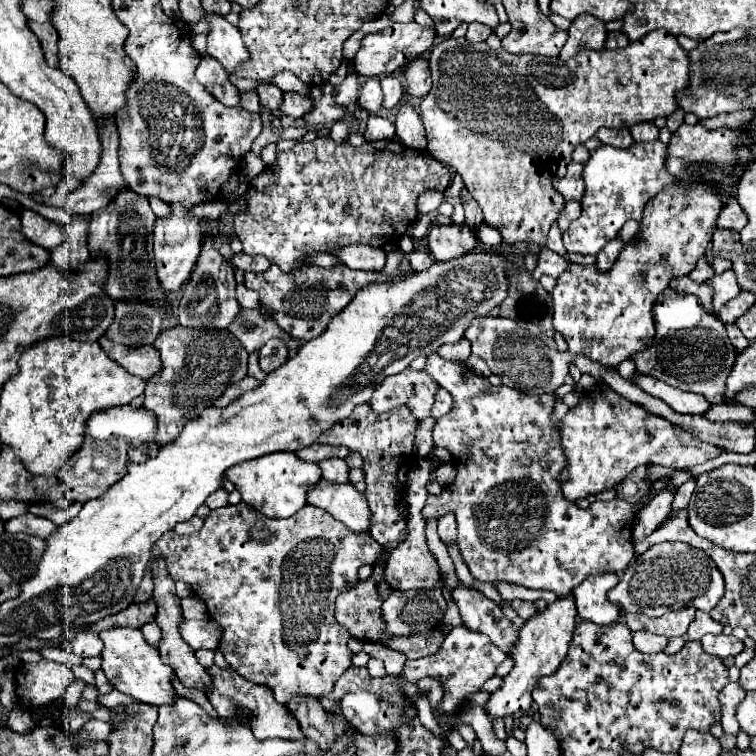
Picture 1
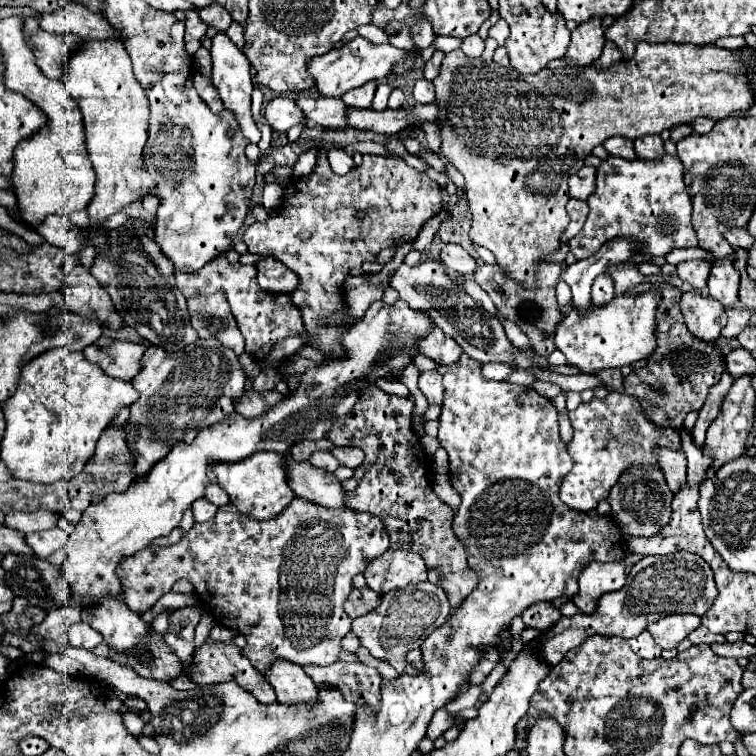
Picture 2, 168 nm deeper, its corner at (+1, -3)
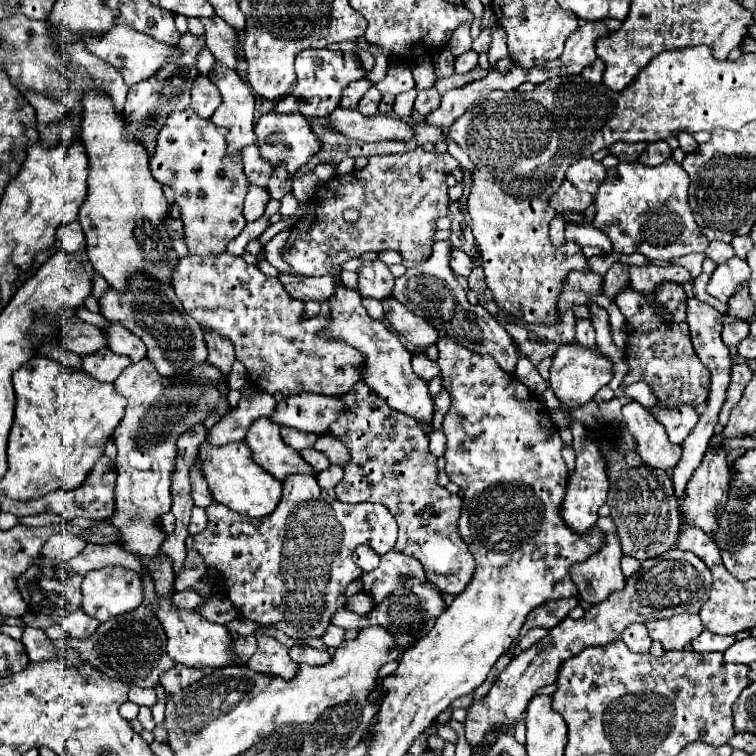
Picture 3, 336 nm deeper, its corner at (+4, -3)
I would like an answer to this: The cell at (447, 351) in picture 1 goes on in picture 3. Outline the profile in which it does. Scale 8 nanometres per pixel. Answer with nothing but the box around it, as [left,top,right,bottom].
[382,297,440,349]

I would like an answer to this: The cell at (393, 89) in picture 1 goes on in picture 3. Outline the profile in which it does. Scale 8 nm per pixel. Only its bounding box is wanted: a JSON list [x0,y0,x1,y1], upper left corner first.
[358,87,382,117]

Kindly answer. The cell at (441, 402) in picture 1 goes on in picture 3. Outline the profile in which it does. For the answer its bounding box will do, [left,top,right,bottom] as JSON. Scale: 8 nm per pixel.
[412,351,440,383]

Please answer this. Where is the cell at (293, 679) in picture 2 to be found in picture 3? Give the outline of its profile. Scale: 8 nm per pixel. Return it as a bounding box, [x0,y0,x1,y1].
[246,635,298,681]

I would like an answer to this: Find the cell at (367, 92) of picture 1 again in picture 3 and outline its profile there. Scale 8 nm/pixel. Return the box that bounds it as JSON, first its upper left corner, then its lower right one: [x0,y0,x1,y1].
[340,79,372,109]

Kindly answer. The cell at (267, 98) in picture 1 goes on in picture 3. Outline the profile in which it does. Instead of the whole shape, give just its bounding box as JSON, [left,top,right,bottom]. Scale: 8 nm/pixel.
[256,111,320,173]

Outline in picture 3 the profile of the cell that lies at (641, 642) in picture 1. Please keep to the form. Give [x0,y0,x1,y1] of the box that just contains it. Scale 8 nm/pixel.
[622,623,652,653]

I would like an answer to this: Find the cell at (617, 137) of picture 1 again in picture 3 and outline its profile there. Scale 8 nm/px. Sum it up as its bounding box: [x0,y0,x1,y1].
[610,143,646,161]

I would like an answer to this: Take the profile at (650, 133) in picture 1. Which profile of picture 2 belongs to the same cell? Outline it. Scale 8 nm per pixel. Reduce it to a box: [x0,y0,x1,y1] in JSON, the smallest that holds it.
[635,135,665,159]

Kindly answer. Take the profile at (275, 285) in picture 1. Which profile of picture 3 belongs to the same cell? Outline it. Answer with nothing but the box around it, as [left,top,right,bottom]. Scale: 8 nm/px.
[358,259,395,299]

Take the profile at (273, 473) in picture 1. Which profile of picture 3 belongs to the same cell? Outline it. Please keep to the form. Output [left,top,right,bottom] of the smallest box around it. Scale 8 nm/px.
[200,441,282,517]

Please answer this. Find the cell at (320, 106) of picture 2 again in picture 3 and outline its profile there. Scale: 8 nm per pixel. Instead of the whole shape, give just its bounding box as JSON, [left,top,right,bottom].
[328,107,414,141]

